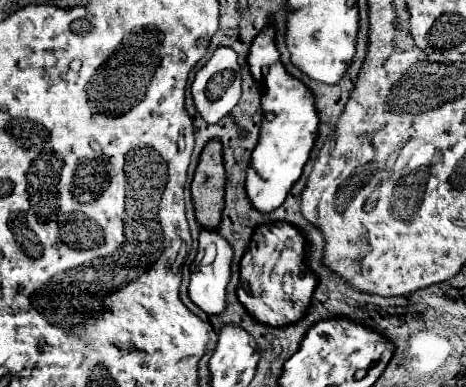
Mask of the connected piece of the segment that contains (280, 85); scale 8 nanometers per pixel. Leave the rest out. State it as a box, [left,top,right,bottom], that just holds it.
[245,27,319,213]

